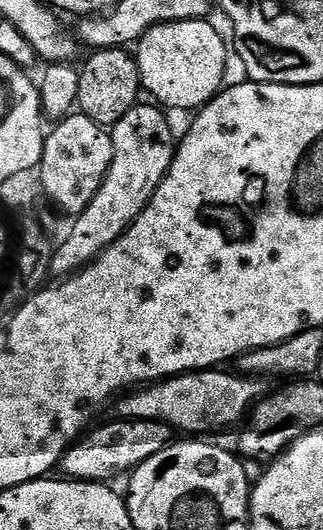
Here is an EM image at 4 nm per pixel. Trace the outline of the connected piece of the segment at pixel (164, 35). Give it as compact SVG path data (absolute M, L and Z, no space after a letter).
M207 20L166 22L149 28L149 32L145 32L145 36L139 39L137 49L134 51L135 59L139 65L139 81L142 89L146 93L148 90L156 98L152 99L160 107L166 108L168 111L191 110L190 112L198 112L208 102L212 102L220 90L224 89L223 77L227 74L227 46L223 43L222 36L210 26L211 24Z

